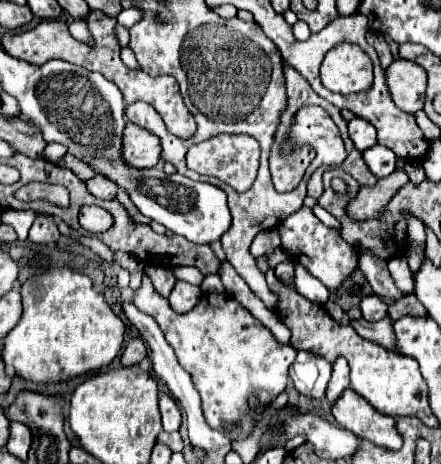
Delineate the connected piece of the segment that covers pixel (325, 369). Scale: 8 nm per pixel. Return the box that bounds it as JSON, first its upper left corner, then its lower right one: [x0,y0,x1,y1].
[292,351,332,399]

